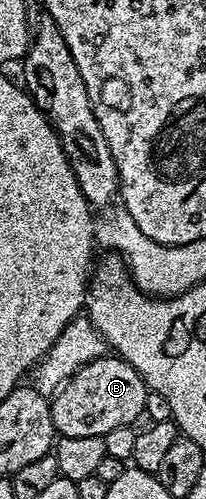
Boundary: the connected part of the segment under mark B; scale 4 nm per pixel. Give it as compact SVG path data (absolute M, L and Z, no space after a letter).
M104 355L91 360L66 382L50 400L50 418L58 436L67 438L84 438L86 436L103 437L116 427L132 426L139 417L143 417L147 407L148 388L140 375L130 363L118 355Z

